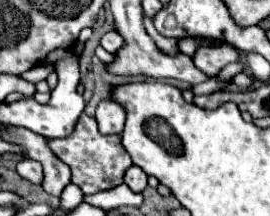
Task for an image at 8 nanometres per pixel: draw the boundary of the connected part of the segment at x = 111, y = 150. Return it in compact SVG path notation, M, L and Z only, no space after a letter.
M85 113L79 117L75 131L69 137L49 139L49 147L55 151L55 155L63 163L69 165L69 169L73 173L73 183L85 195L121 185L125 169L129 169L133 163L121 144L121 137L119 135L101 135L97 129L97 121Z

